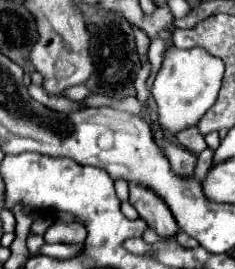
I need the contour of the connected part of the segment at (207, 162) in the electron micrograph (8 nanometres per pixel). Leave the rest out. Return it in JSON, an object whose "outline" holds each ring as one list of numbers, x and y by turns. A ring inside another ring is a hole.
{"outline":[[204,149,200,155,197,155,196,166,194,169,194,178,196,180,202,181,204,175,208,173,208,169,212,167,214,163,214,151,212,149]]}

